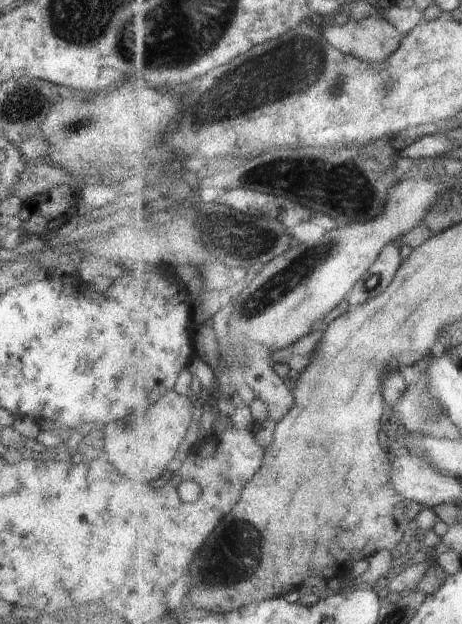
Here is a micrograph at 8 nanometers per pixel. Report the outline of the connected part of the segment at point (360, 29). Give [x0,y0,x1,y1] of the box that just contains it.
[320,16,404,64]

